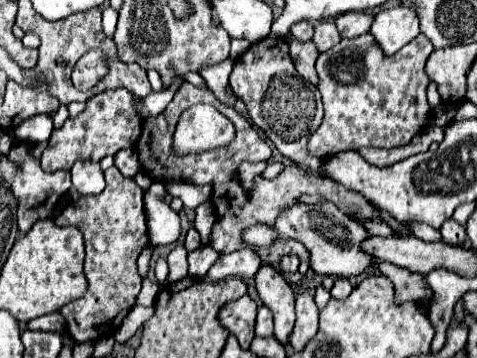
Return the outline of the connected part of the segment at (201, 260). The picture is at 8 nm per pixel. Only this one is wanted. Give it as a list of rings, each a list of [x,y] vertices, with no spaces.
[[[209,245],[191,251],[191,253],[187,255],[187,259],[189,259],[189,275],[193,275],[193,277],[205,277],[207,269],[209,269],[219,257],[221,257],[221,253],[215,251],[213,247],[209,247]]]

